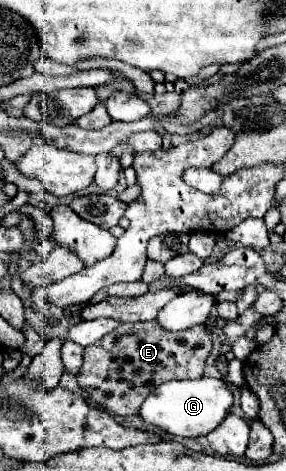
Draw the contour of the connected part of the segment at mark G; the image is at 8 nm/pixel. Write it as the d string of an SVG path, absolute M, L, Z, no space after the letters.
M202 377L196 381L168 381L158 385L144 399L144 403L138 409L138 417L144 423L154 425L170 435L200 437L200 435L208 435L210 431L216 429L216 425L222 423L222 419L230 413L232 403L234 399L224 379Z

